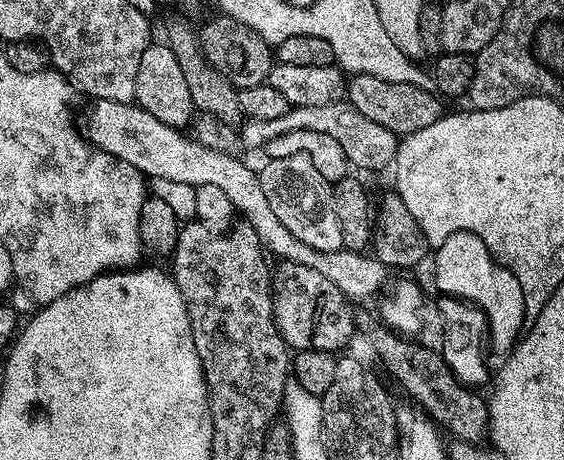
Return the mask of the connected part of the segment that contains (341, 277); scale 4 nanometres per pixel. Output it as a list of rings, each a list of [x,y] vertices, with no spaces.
[[[109,99],[92,100],[90,104],[83,117],[81,133],[96,149],[129,163],[147,179],[171,179],[174,183],[208,185],[225,191],[225,195],[229,195],[229,203],[233,203],[242,220],[251,225],[253,231],[257,231],[257,235],[263,240],[264,250],[272,258],[301,263],[305,267],[313,267],[313,271],[321,271],[321,275],[332,281],[344,297],[352,302],[367,301],[376,296],[378,316],[387,328],[396,333],[419,335],[415,333],[425,332],[431,317],[433,321],[433,305],[432,302],[431,305],[427,302],[428,290],[421,288],[414,276],[396,275],[366,252],[355,253],[351,249],[342,248],[326,253],[289,235],[285,223],[277,219],[273,207],[269,207],[269,199],[265,199],[258,172],[254,168],[251,170],[245,162],[230,157],[230,152],[205,147],[188,134],[187,138],[186,132],[161,123],[161,119],[153,119],[153,115],[149,115],[149,111],[145,111],[140,105],[117,103]]]

